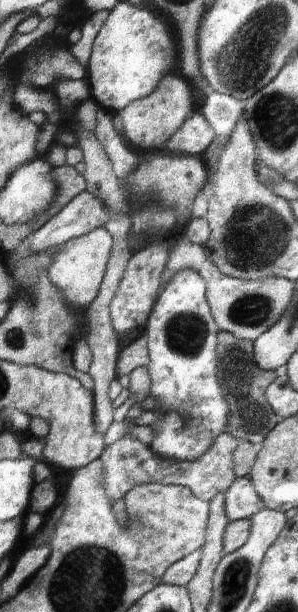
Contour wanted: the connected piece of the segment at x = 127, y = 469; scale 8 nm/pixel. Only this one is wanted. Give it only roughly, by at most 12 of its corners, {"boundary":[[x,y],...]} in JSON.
{"boundary":[[225,432],[194,462],[125,436],[100,460],[112,502],[146,483],[204,501],[230,490],[239,439]]}

